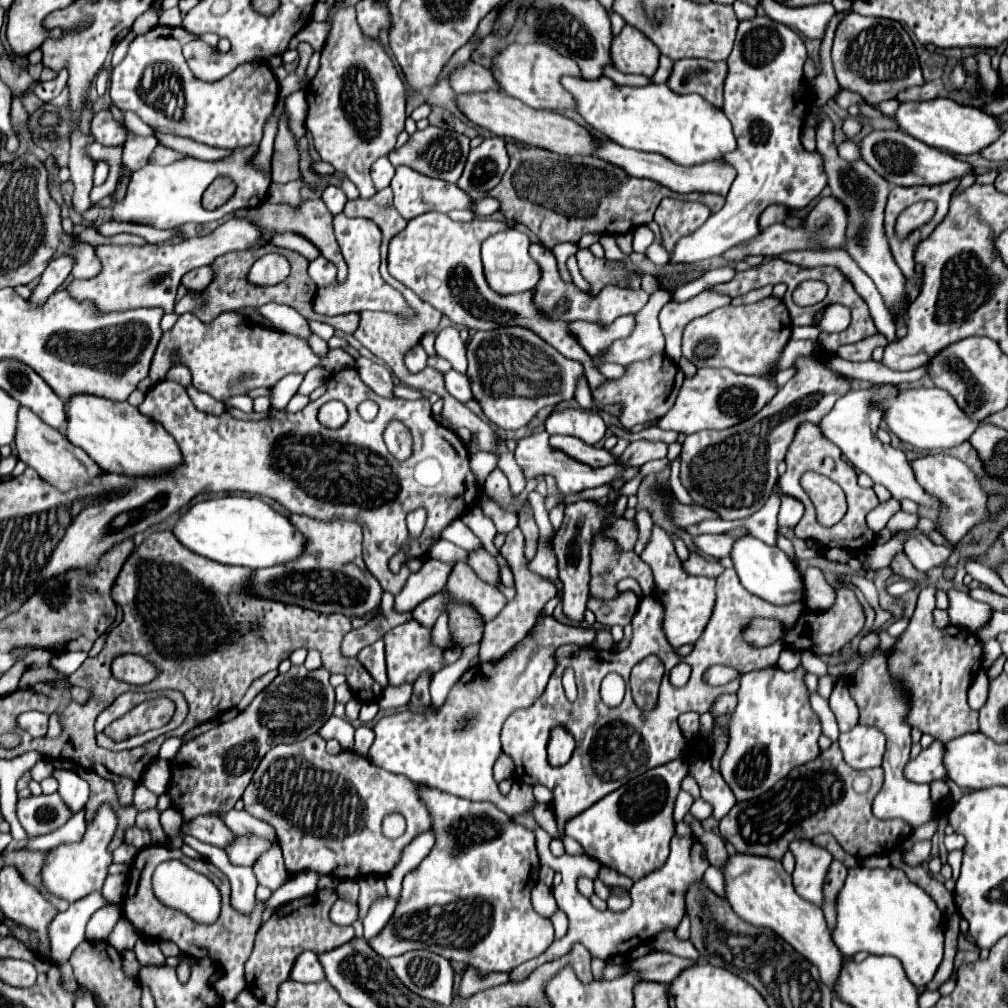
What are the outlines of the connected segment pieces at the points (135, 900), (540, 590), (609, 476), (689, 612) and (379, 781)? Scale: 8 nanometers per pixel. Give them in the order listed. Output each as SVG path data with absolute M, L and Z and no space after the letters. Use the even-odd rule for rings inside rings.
M150 845L144 847L142 851L138 851L134 863L128 869L128 891L124 897L124 905L122 905L122 913L124 917L136 927L136 931L146 937L146 939L156 939L156 941L174 941L182 953L186 953L188 957L210 957L216 967L220 967L226 975L222 977L220 983L216 983L216 991L220 991L220 997L224 1001L234 1001L236 995L240 991L246 989L246 981L244 981L244 963L252 953L252 945L254 945L254 937L262 925L262 913L264 913L264 901L256 901L256 907L252 913L240 913L230 905L230 883L224 877L224 873L220 869L216 869L212 863L200 863L200 859L190 859L186 857L180 849L170 849L164 845ZM168 859L178 859L184 861L184 865L188 865L190 869L206 875L212 883L218 885L220 893L222 893L222 913L220 919L212 925L202 925L196 923L192 919L188 919L188 915L172 909L172 907L164 907L158 897L154 895L152 889L152 873L154 869L168 861Z
M516 527L507 534L500 553L510 565L512 573L514 573L518 595L516 595L514 601L510 601L504 607L504 611L492 623L486 623L484 635L482 635L482 641L480 641L480 663L498 661L510 647L514 647L518 641L522 641L532 631L532 625L536 623L536 619L538 619L542 607L546 605L546 601L550 601L554 597L554 583L550 579L546 579L546 577L538 575L538 573L532 573L528 569L530 559L524 555L524 535L522 535L520 527Z
M540 433L540 435L532 435L532 437L526 437L526 439L520 439L516 441L516 461L518 465L524 469L526 475L534 475L534 471L540 471L540 473L546 473L546 475L552 475L558 483L558 489L568 495L568 493L576 493L576 491L582 491L582 489L590 489L590 487L598 487L598 485L604 485L604 483L612 483L616 479L624 479L624 481L630 481L634 479L638 473L640 473L640 467L620 467L620 465L606 465L606 467L588 467L586 463L578 463L574 457L570 457L568 453L562 453L560 449L554 449L550 443L548 443L550 435L548 433Z
M660 525L652 527L650 541L640 557L652 567L652 573L656 579L654 595L664 605L664 623L662 625L664 625L668 641L672 643L672 647L680 647L684 643L696 643L700 639L700 635L704 633L704 629L712 617L714 605L716 605L716 579L688 575L680 567L680 559L674 551L674 545Z
M310 735L300 743L274 745L262 757L242 795L244 809L270 823L278 833L282 853L298 855L306 871L312 869L340 879L390 873L406 845L432 829L432 815L418 793L420 785L404 775L376 767L354 751L330 755L324 747L326 741L320 735ZM392 813L400 813L406 819L406 831L398 839L388 839L382 833L382 821Z

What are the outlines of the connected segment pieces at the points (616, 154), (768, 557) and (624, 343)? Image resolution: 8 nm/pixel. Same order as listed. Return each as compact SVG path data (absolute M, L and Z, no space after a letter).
M602 141L600 149L596 151L596 155L604 161L610 161L618 167L622 167L628 175L632 177L648 177L652 181L664 183L668 189L676 191L676 193L692 193L692 191L710 191L710 193L728 193L728 187L732 185L736 171L728 165L728 167L712 167L712 163L706 163L704 167L680 167L676 163L672 163L670 159L664 159L662 155L652 155L652 153L642 153L642 151L632 151L626 147L616 145L614 141Z
M744 535L732 547L732 561L740 583L760 599L774 605L790 605L806 599L806 583L802 573L778 547L770 547L752 535Z
M658 289L650 295L650 301L642 311L636 313L636 329L630 337L614 341L608 349L592 357L594 367L600 363L620 363L630 365L634 361L648 361L652 355L664 351L664 333L658 325L658 311L670 301L670 293L666 289Z

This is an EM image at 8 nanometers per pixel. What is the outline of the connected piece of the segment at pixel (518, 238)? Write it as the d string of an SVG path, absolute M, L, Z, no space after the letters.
M508 229L508 231L496 233L488 241L484 241L484 249L482 249L484 273L486 273L488 285L496 293L502 293L502 295L520 293L526 289L534 289L538 285L538 281L542 279L542 271L536 265L536 261L530 257L528 245L530 245L528 235L520 233L518 229Z

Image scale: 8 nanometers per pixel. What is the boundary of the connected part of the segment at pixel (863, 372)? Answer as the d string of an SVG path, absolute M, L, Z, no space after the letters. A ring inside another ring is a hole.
M836 355L832 359L832 367L834 367L834 371L846 375L851 380L868 381L868 383L896 383L896 385L900 385L900 383L918 381L928 375L928 367L920 367L920 369L906 371L906 373L896 373L896 371L892 373L890 369L884 369L876 361L850 363L850 361L844 361Z

